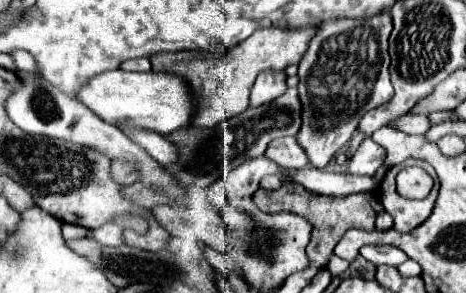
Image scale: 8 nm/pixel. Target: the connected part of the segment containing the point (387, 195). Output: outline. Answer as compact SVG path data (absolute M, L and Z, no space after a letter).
M396 165L388 170L384 182L380 184L380 202L382 202L384 210L394 218L394 228L400 230L400 232L410 232L430 216L430 212L434 208L434 202L436 202L438 188L434 184L430 196L424 198L424 200L402 198L394 190L394 179L400 168L401 165Z

